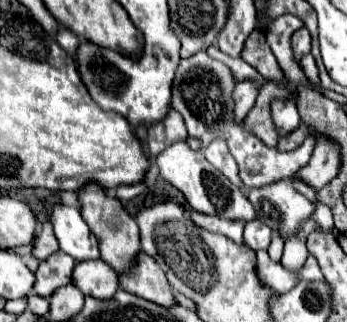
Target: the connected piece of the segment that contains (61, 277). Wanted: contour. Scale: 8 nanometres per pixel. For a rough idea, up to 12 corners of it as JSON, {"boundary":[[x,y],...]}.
{"boundary":[[54,252],[34,272],[32,292],[50,298],[70,282],[74,258]]}

